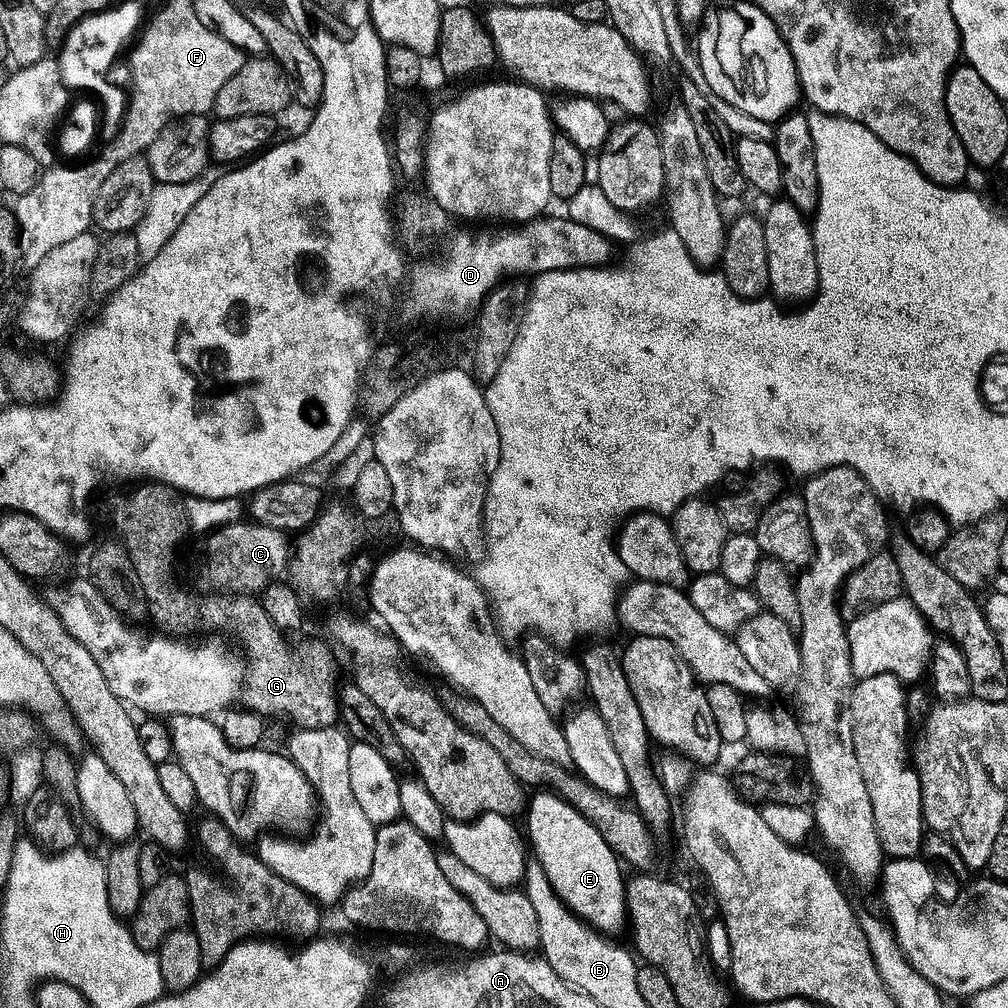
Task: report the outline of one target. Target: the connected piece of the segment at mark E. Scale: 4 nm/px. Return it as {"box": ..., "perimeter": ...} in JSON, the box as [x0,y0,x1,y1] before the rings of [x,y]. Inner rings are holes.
{"box":[526,791,628,936],"perimeter":[[[539,791],[529,801],[526,817],[528,816],[528,834],[536,847],[536,860],[543,867],[559,898],[571,909],[579,919],[594,930],[605,936],[614,936],[628,924],[627,881],[622,872],[622,862],[616,852],[610,850],[609,844],[602,834],[599,834],[593,824],[569,803],[551,792]]]}

